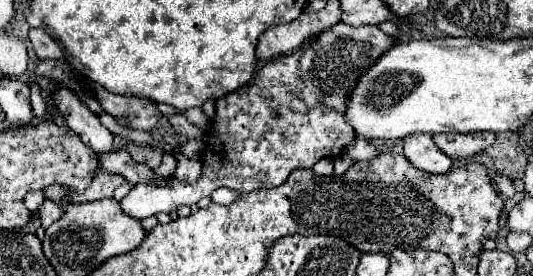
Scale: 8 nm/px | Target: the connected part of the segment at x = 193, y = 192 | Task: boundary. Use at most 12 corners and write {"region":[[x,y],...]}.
{"region":[[326,29],[216,101],[200,181],[136,185],[134,219],[278,187],[356,137],[344,97],[394,39]]}

